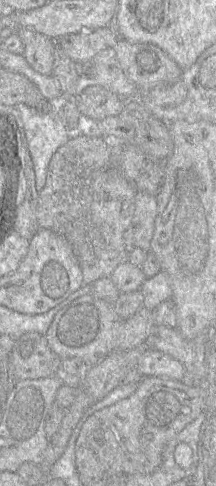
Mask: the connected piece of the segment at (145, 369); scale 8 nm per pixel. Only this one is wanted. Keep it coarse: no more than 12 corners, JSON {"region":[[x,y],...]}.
{"region":[[147,348],[136,366],[145,377],[182,381],[185,368]]}

